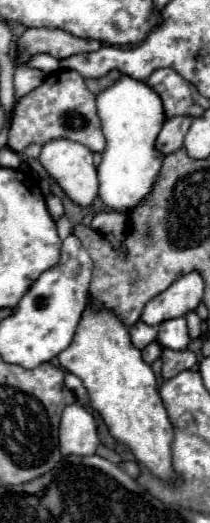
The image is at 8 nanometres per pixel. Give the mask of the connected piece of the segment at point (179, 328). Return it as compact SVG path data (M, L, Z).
M177 317L177 319L169 319L163 321L159 325L159 335L157 335L157 343L161 347L173 349L173 351L183 351L189 345L189 333L187 333L187 323L185 317Z

